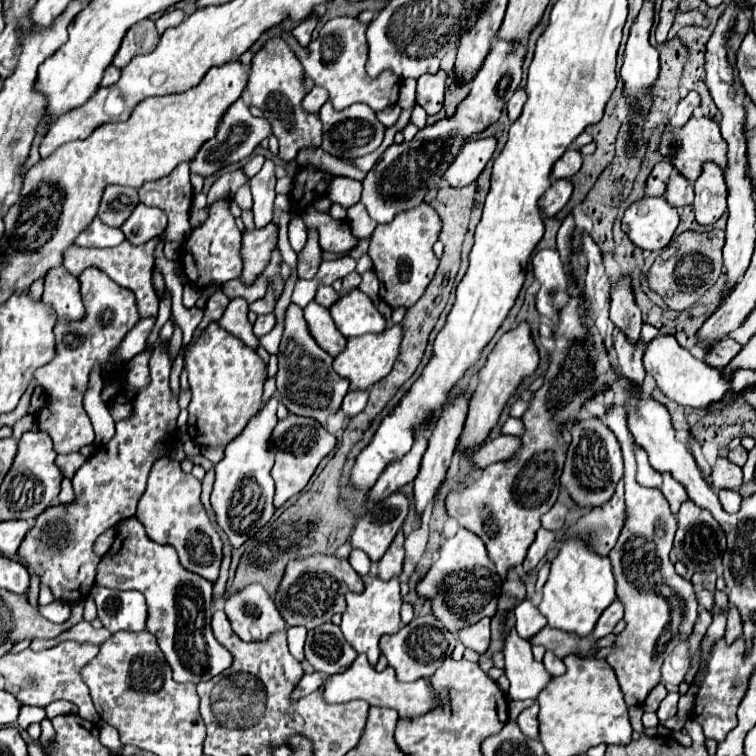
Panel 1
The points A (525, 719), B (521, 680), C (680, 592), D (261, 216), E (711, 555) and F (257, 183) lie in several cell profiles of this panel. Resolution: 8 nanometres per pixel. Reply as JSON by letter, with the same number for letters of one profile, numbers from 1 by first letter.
{"A":1,"B":2,"C":3,"D":4,"E":5,"F":4}

